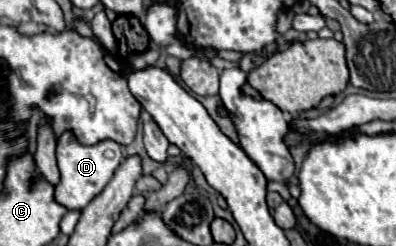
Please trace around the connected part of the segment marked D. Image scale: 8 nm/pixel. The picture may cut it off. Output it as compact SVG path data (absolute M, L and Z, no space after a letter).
M64 133L56 145L56 155L58 155L58 169L60 169L60 183L56 185L54 197L58 203L62 203L68 209L78 209L82 211L112 179L116 169L120 167L124 155L122 147L110 139L96 143L96 145L80 145L70 133Z

